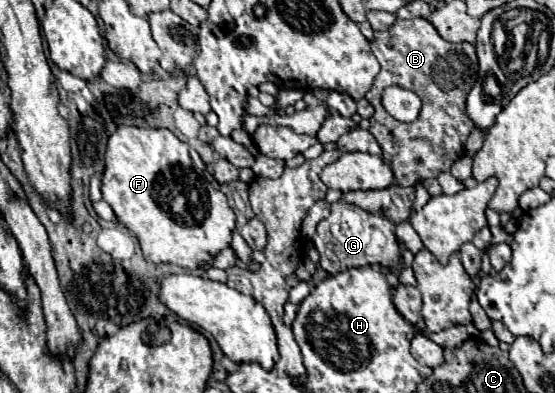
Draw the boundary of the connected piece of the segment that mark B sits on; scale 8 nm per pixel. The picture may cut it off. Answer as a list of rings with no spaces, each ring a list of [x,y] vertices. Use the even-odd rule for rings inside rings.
[[[396,19],[396,23],[390,29],[376,31],[374,39],[370,43],[372,43],[372,53],[376,55],[382,69],[374,79],[374,87],[366,93],[366,99],[374,107],[374,115],[370,119],[370,129],[368,131],[378,141],[378,145],[382,149],[382,157],[390,163],[398,185],[414,187],[420,179],[438,177],[440,173],[450,171],[450,165],[464,155],[464,141],[470,135],[470,131],[474,129],[474,123],[464,113],[466,95],[470,93],[470,89],[472,89],[472,85],[476,83],[476,77],[478,77],[478,57],[476,57],[474,45],[472,43],[458,43],[456,45],[456,43],[444,41],[428,19],[410,19],[410,21]],[[390,85],[410,89],[422,99],[420,117],[416,121],[400,123],[382,107],[382,91]]]

